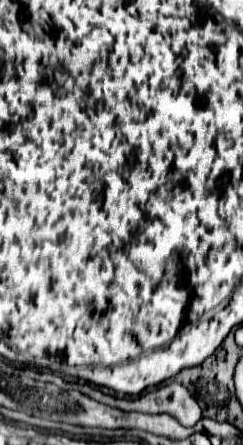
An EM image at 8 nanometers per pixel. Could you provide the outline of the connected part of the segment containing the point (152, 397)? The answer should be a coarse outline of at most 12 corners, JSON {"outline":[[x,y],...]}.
{"outline":[[179,382],[139,398],[93,398],[125,412],[171,414],[183,426],[201,420],[201,408]]}

